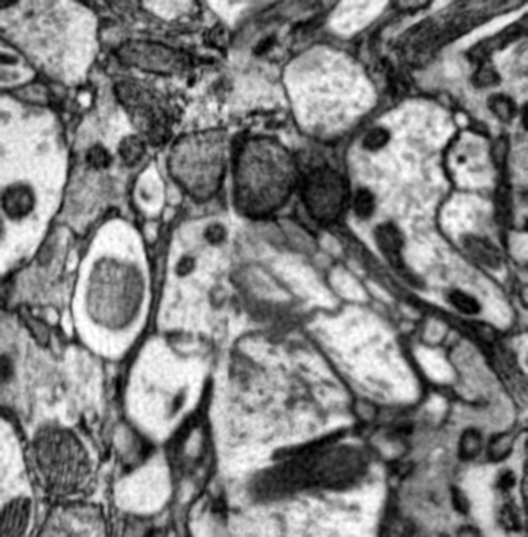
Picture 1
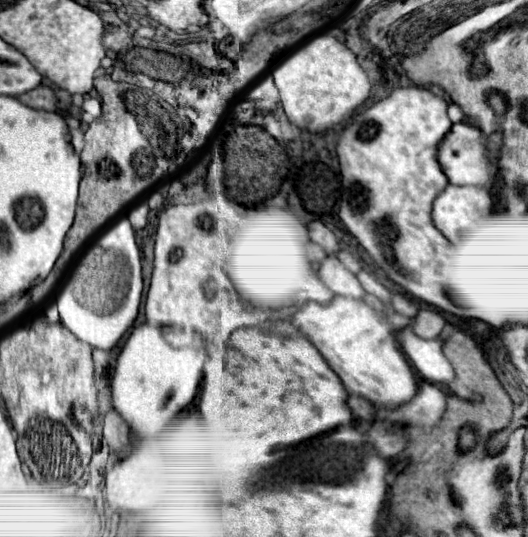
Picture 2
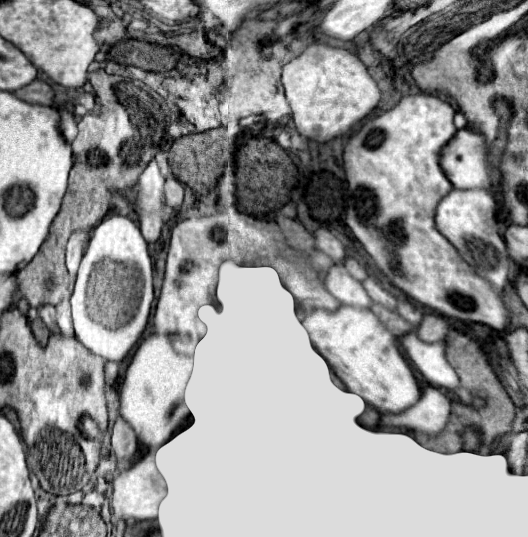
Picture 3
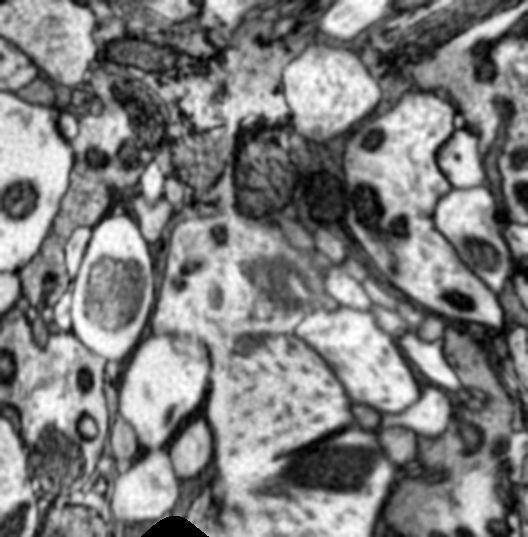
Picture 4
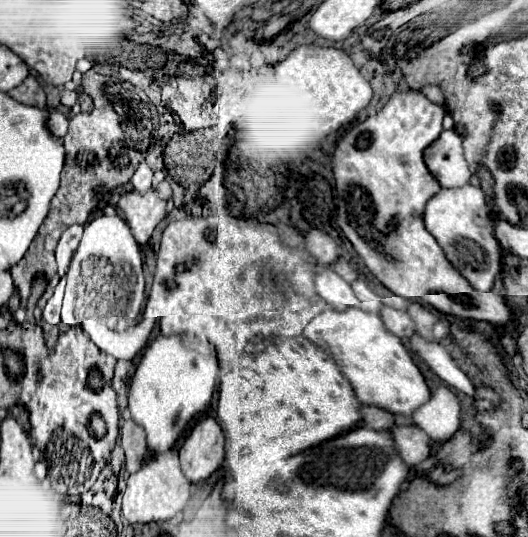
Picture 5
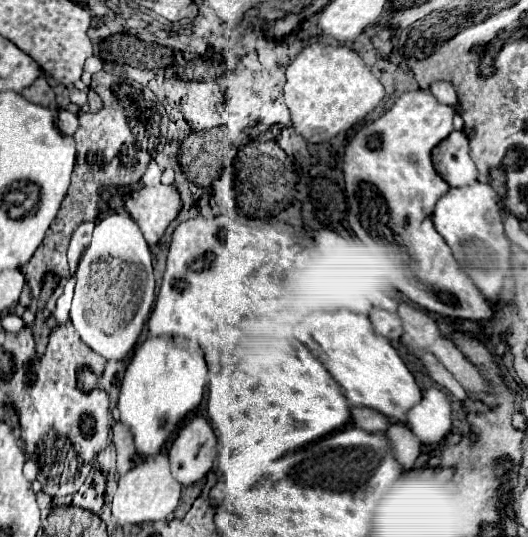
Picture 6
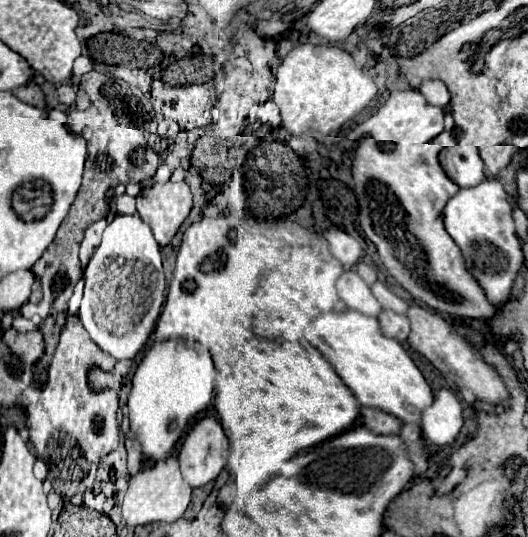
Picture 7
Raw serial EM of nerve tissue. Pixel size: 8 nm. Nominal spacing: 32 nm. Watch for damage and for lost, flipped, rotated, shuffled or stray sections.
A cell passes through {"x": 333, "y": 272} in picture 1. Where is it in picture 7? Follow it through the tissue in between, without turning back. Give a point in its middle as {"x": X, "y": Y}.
{"x": 359, "y": 296}

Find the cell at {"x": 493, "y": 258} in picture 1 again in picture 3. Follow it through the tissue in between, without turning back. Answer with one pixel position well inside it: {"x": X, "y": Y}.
{"x": 462, "y": 217}

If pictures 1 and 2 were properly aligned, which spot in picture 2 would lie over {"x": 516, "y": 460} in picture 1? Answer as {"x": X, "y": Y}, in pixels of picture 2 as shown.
{"x": 513, "y": 457}

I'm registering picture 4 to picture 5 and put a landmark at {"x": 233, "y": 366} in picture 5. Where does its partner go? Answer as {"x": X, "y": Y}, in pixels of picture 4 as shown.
{"x": 223, "y": 366}

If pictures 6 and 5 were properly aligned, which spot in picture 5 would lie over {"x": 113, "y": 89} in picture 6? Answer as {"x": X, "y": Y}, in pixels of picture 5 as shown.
{"x": 103, "y": 89}

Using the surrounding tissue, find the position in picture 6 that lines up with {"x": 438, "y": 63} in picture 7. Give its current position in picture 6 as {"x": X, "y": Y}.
{"x": 448, "y": 63}

